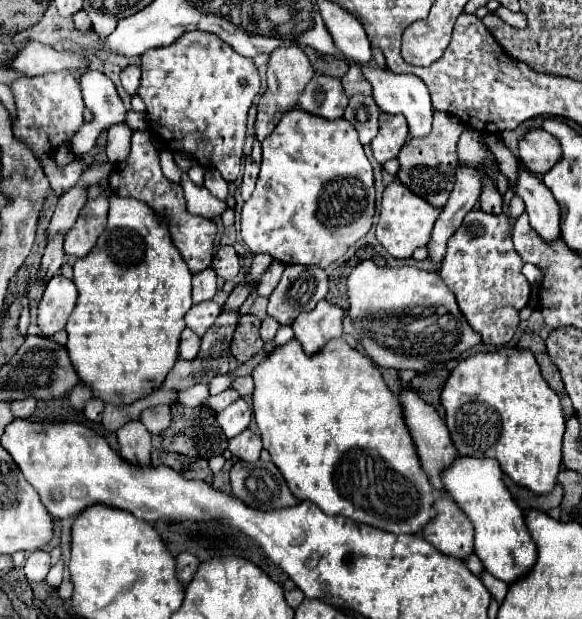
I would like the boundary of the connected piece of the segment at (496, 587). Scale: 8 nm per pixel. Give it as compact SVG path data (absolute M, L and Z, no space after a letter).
M483 570L481 574L479 574L479 578L481 578L481 582L485 584L485 588L497 598L497 602L501 602L503 598L505 598L505 592L507 592L507 584L503 582L503 580L499 580L499 578L495 578L495 576L491 576L487 570Z

